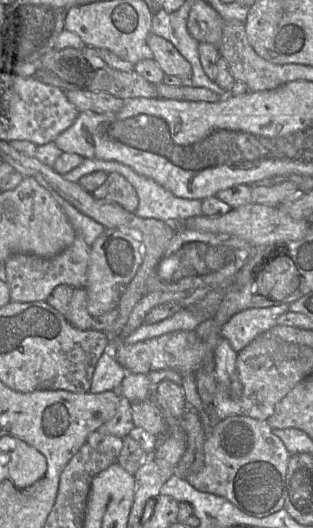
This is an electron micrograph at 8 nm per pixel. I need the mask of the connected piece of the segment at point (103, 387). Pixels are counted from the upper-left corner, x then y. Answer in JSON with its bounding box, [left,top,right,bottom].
[89,347,127,393]

